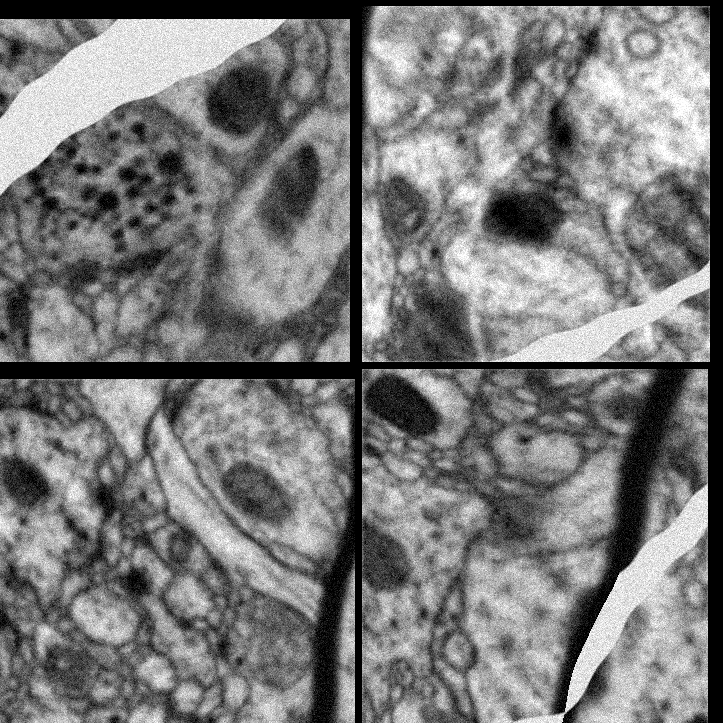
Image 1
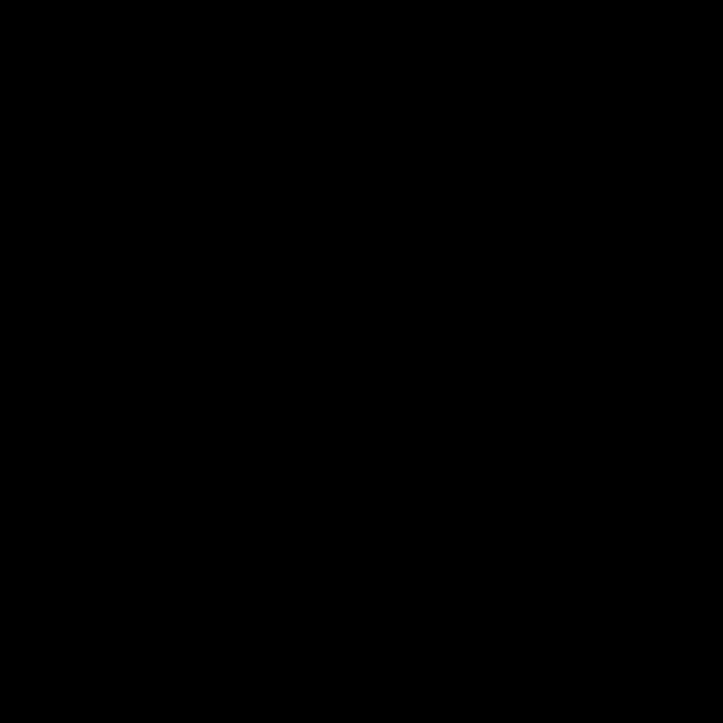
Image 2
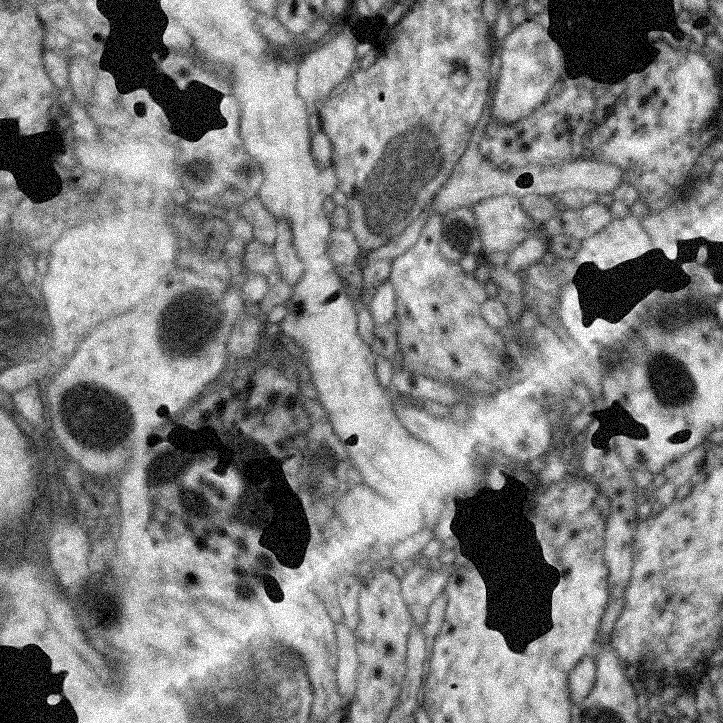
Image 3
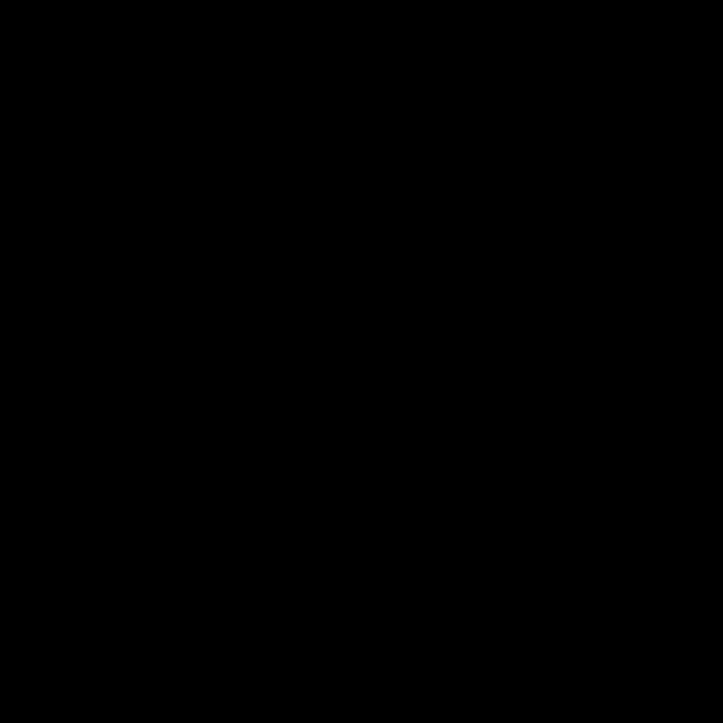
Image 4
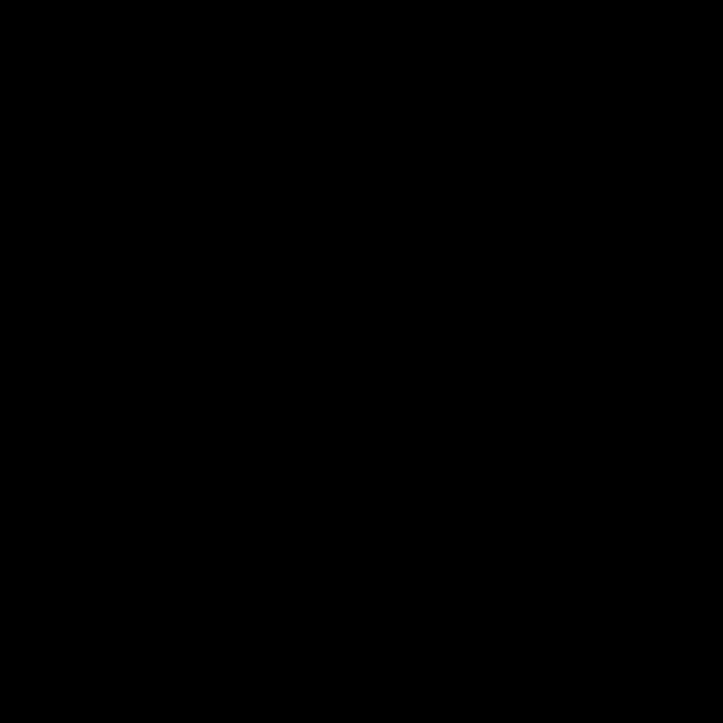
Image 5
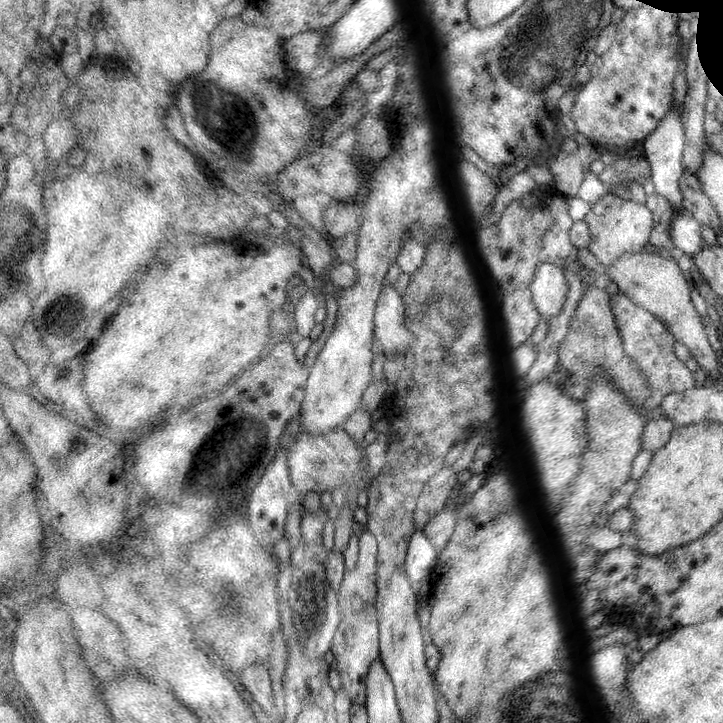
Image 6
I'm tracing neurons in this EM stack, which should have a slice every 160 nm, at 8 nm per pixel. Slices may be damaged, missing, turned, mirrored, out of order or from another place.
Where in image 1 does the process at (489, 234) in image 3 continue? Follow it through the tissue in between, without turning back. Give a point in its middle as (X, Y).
(189, 597)

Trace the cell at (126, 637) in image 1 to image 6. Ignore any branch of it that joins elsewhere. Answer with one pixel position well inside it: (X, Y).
(619, 227)

